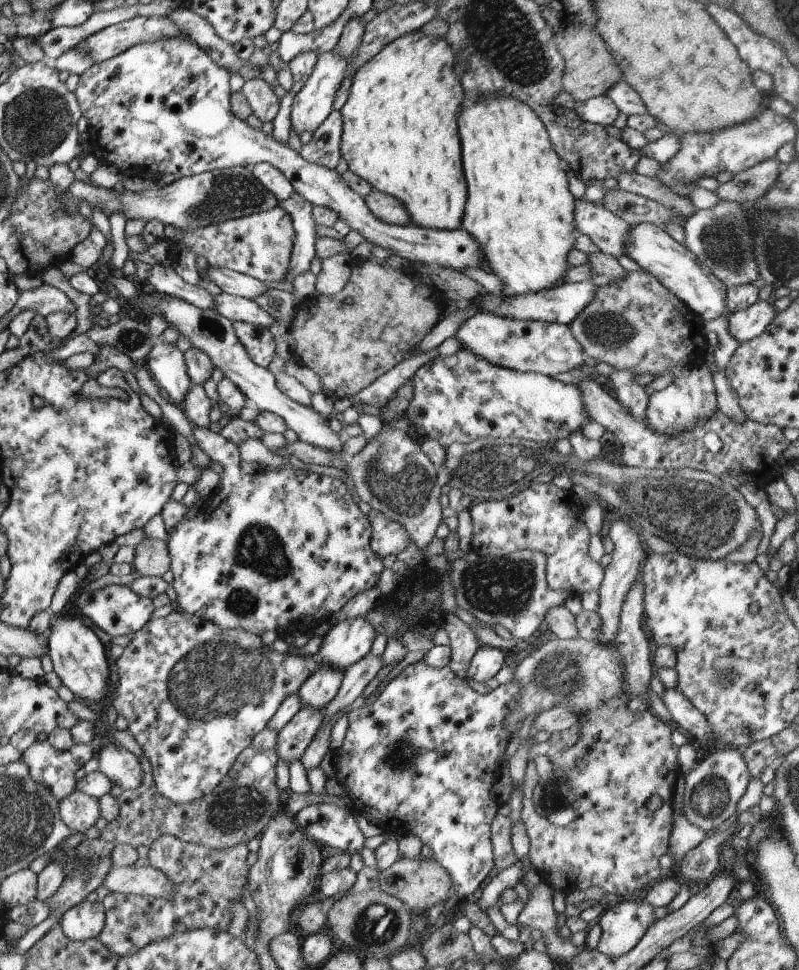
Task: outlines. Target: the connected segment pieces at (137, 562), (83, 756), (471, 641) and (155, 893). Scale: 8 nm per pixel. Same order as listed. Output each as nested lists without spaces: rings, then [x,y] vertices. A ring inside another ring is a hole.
[[[143,539],[135,546],[135,555],[131,563],[138,576],[162,577],[170,570],[170,559],[166,543],[158,539]]]
[[[46,740],[33,741],[21,752],[20,761],[27,766],[33,782],[47,787],[57,802],[75,790],[73,774],[93,756],[89,744],[73,744],[69,750],[55,750]]]
[[[446,613],[442,618],[441,628],[449,637],[450,660],[447,667],[459,679],[465,679],[469,662],[481,646],[478,645],[472,629],[467,624],[463,624],[457,616]]]
[[[128,865],[111,867],[108,874],[102,879],[102,886],[109,893],[128,893],[149,897],[165,898],[170,895],[172,885],[158,869],[148,866]]]

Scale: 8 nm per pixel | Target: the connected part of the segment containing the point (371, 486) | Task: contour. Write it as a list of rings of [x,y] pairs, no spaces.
[[[382,420],[382,428],[353,457],[347,458],[344,473],[351,478],[353,491],[372,510],[381,512],[388,520],[396,521],[408,533],[417,550],[426,557],[428,544],[441,523],[438,501],[440,486],[432,477],[436,469],[421,452],[420,446],[410,435],[397,428],[389,428]]]

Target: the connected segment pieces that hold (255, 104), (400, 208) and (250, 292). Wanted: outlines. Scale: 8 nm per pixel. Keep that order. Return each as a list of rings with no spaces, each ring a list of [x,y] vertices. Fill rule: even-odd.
[[[260,77],[245,81],[240,92],[243,94],[252,114],[261,123],[272,122],[278,111],[279,100]]]
[[[371,189],[365,202],[367,209],[382,223],[408,226],[412,222],[404,205],[393,196]]]
[[[207,266],[204,273],[209,278],[209,281],[227,295],[253,299],[266,292],[266,286],[259,280],[231,271],[226,267]]]

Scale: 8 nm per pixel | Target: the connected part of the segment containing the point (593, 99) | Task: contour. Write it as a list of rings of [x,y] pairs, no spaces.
[[[604,95],[589,96],[584,101],[577,101],[573,107],[574,112],[580,120],[587,123],[607,126],[613,124],[619,110],[615,104]]]

